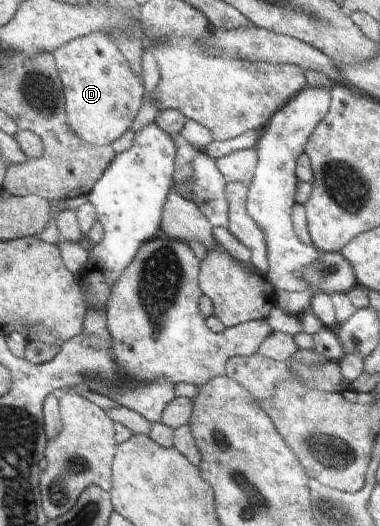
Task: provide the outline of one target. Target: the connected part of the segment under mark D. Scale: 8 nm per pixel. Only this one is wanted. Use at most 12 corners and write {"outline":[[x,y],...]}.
{"outline":[[102,32],[52,51],[68,123],[110,146],[145,85]]}

